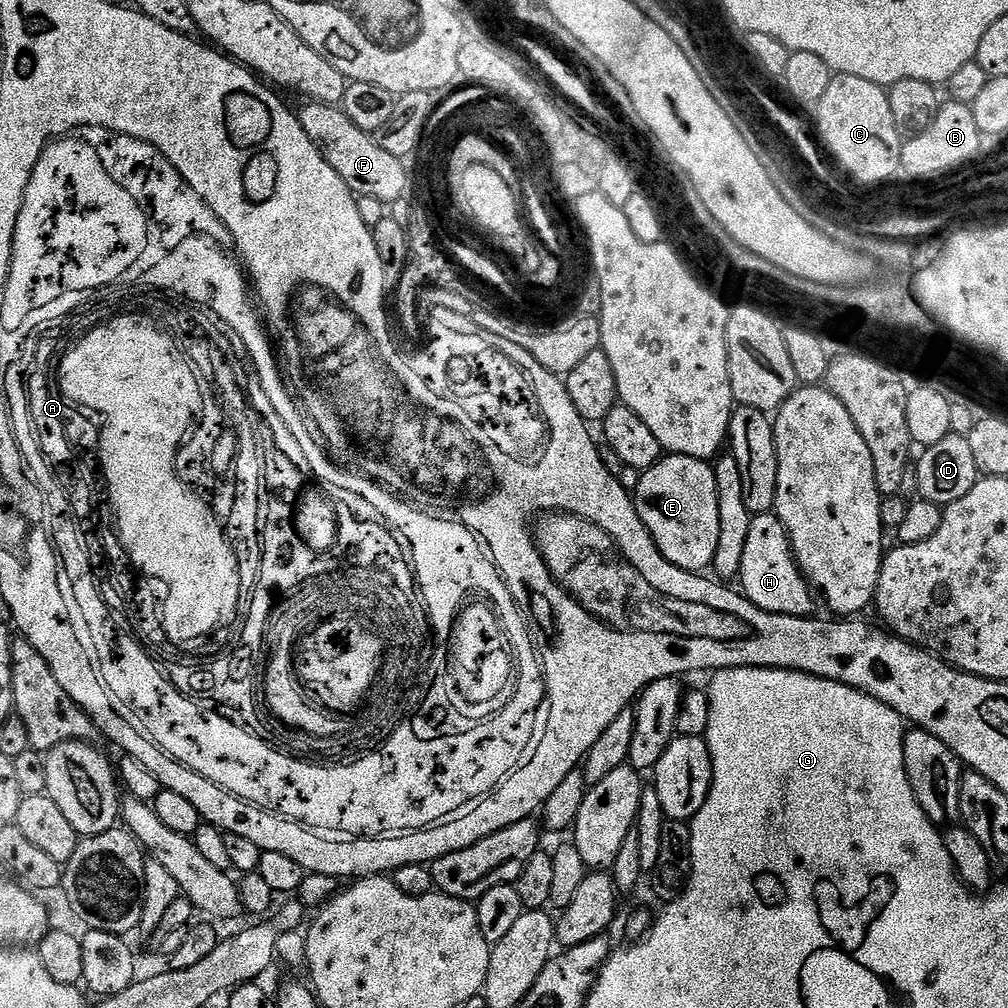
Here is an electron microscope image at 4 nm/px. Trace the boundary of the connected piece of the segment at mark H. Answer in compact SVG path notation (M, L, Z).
M775 514L753 515L750 534L746 538L746 551L742 553L738 584L744 597L762 610L787 616L813 615L813 589L796 564L796 558L792 554L792 543L788 540L788 531L784 529L784 523Z

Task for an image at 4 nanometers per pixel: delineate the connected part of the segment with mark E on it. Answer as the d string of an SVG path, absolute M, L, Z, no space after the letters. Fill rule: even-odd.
M665 455L653 468L643 472L634 499L646 530L650 530L658 550L670 563L697 574L711 569L714 550L718 550L718 490L716 469L709 461L689 456Z

